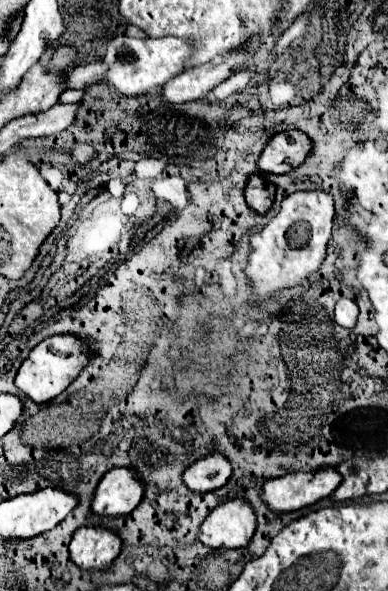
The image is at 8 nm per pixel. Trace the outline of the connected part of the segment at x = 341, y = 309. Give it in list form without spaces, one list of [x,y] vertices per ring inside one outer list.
[[[341,298],[335,306],[335,322],[343,328],[353,328],[355,322],[357,322],[357,316],[359,316],[359,308],[353,300],[347,300],[347,298]]]

